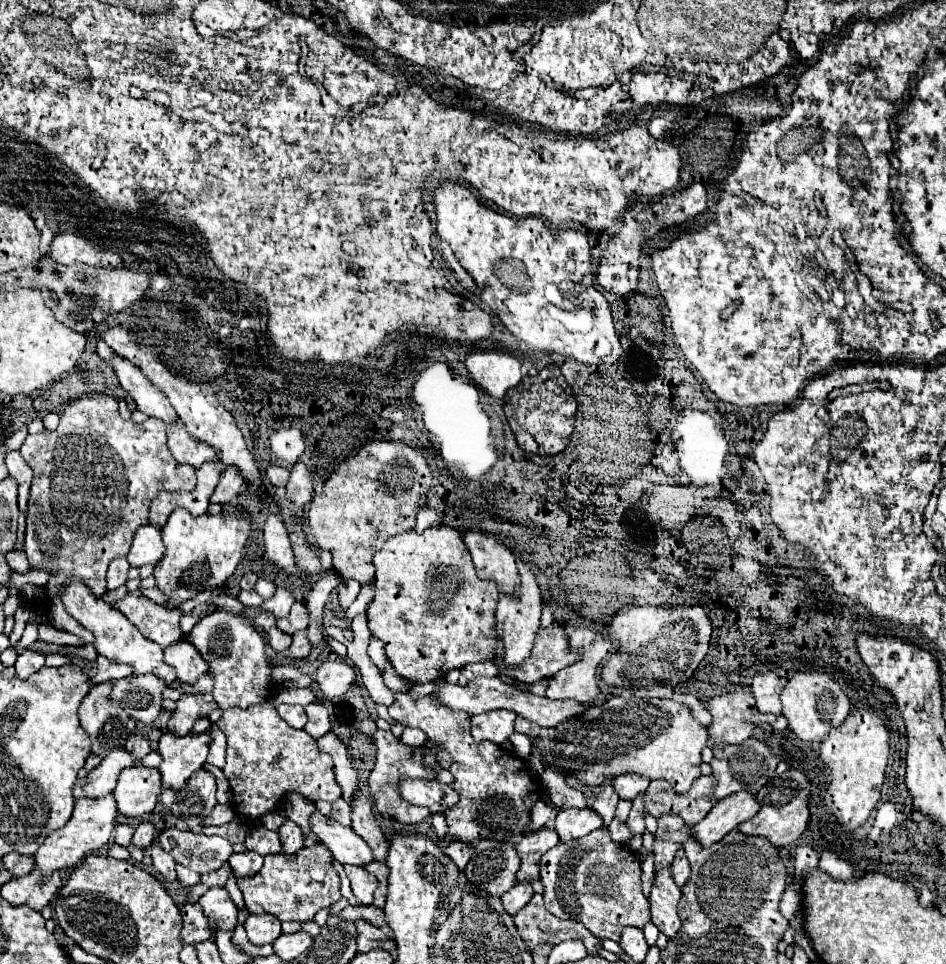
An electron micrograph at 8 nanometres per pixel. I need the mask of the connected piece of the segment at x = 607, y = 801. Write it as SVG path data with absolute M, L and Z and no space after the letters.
M612 779L604 785L604 789L600 791L600 795L594 799L592 809L604 819L604 827L610 825L610 821L614 819L614 811L616 811L616 803L618 803L618 793L612 789Z

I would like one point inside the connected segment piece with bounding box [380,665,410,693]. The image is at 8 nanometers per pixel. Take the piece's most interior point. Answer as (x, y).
(394, 682)

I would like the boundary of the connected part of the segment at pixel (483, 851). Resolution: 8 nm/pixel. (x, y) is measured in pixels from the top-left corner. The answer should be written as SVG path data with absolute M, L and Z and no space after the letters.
M482 839L474 843L474 855L464 873L470 883L490 895L504 895L516 885L520 857L514 845L504 841Z

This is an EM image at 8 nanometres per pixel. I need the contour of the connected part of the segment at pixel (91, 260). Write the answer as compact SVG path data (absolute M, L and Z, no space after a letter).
M60 233L54 237L50 245L50 259L64 265L86 263L98 267L118 267L122 263L122 257L118 253L100 249L92 241L78 237L74 233Z

